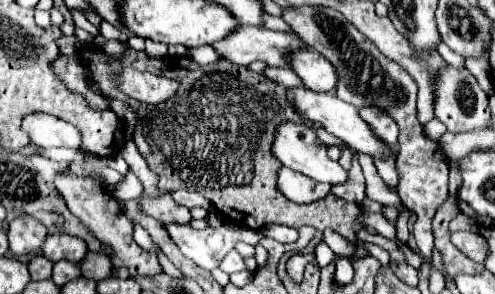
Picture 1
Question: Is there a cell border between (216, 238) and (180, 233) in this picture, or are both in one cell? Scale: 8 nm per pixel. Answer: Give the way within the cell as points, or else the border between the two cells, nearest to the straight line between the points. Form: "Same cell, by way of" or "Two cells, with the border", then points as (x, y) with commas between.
Same cell, by way of (211, 248)

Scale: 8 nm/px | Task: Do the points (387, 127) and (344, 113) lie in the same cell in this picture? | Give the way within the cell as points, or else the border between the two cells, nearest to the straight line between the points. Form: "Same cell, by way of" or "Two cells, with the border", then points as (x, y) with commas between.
Two cells, with the border (358, 109), (361, 118), (371, 125), (375, 134), (384, 141), (387, 141), (387, 144), (390, 144), (394, 149)

